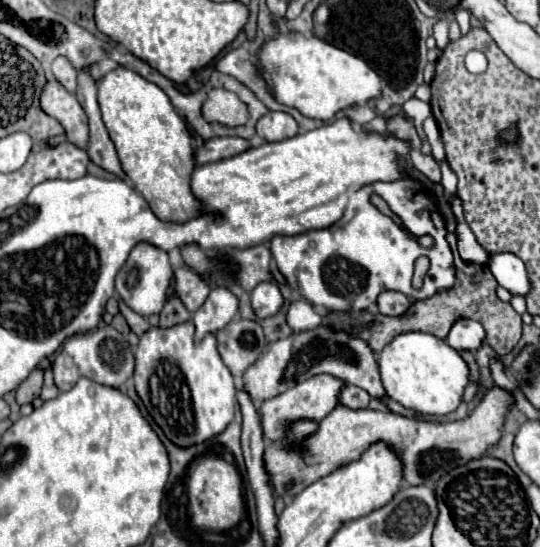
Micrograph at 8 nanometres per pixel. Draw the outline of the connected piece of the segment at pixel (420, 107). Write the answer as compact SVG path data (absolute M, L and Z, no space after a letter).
M412 97L410 101L406 101L406 103L404 103L404 107L402 107L402 109L404 109L404 113L408 113L408 115L414 119L414 126L422 141L420 151L425 155L428 155L428 153L431 153L431 146L423 131L423 123L426 117L430 117L430 115L432 115L430 105L428 105L428 103L424 103L424 101L420 101L420 99L416 99L416 97Z

